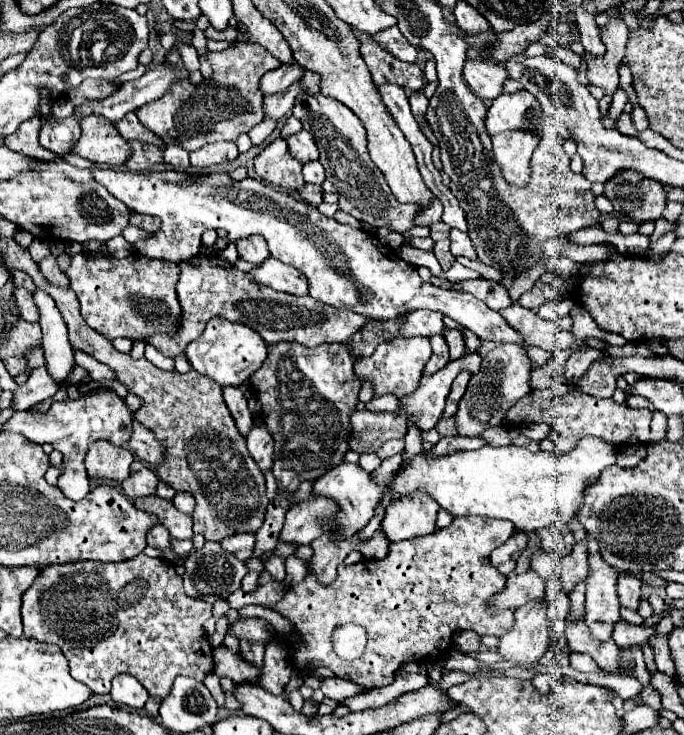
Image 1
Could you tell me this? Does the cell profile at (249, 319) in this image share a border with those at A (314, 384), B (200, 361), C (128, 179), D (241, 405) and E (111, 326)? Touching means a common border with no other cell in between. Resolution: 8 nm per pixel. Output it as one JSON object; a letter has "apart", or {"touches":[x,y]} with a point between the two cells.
{"A":{"touches":[304,344]},"B":{"touches":[229,322]},"C":{"touches":[338,307]},"D":"apart","E":{"touches":[179,308]}}

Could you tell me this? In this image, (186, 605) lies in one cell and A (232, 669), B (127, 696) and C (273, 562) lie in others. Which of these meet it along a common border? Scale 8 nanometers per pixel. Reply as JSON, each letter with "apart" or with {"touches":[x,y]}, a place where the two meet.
{"A":{"touches":[212,660]},"B":{"touches":[131,676]},"C":"apart"}

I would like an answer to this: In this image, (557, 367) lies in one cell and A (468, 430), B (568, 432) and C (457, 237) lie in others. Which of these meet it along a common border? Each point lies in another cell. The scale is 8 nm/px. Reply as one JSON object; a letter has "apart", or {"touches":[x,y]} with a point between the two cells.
{"A":{"touches":[529,379]},"B":{"touches":[548,388]},"C":"apart"}

